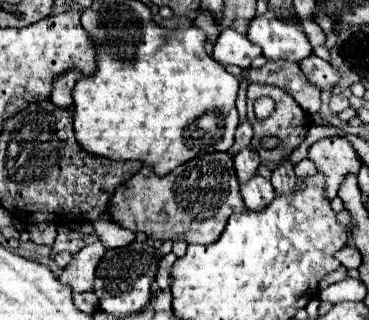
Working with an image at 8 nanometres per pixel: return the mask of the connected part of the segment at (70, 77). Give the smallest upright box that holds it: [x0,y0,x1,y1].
[51,72,81,108]

